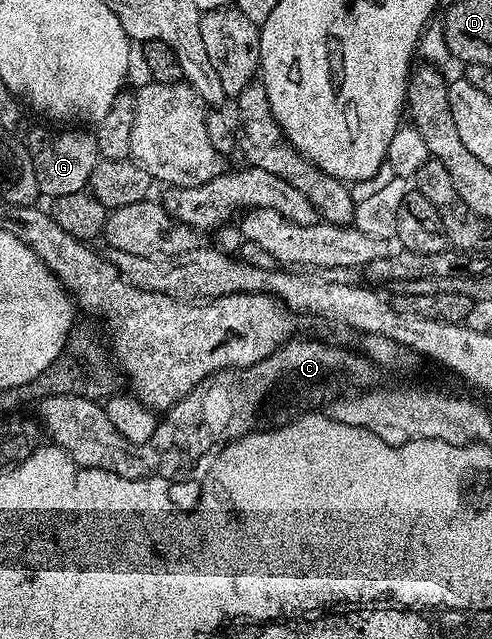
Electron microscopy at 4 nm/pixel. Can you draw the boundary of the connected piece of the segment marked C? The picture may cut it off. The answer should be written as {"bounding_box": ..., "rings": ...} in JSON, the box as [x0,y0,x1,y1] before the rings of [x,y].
{"bounding_box":[37,337,369,479],"rings":[[[292,337],[284,347],[279,347],[272,355],[265,357],[265,361],[261,361],[257,365],[219,371],[216,375],[212,375],[198,393],[187,395],[181,401],[174,403],[168,411],[162,412],[150,445],[125,441],[125,437],[121,437],[121,433],[117,433],[113,421],[109,421],[103,403],[85,397],[54,395],[40,399],[37,404],[37,410],[39,410],[37,419],[46,438],[48,435],[51,438],[48,440],[54,446],[61,448],[78,467],[101,469],[119,475],[122,479],[141,479],[149,473],[149,465],[156,460],[158,451],[178,449],[178,451],[187,453],[189,458],[202,460],[207,457],[205,455],[209,454],[208,456],[210,456],[216,449],[222,448],[234,439],[250,435],[252,431],[282,427],[283,424],[291,422],[300,413],[322,408],[344,390],[343,379],[349,378],[351,374],[355,374],[359,379],[366,377],[369,363],[362,354],[356,353],[354,350],[352,350],[353,352],[346,351],[343,347],[334,347],[331,343],[322,343],[319,339],[299,338]]]}

